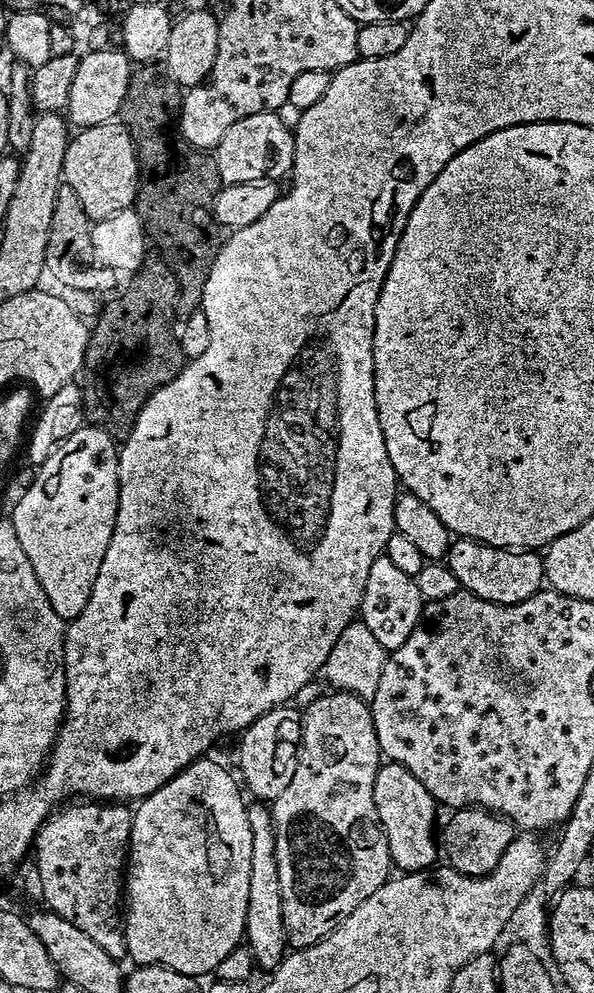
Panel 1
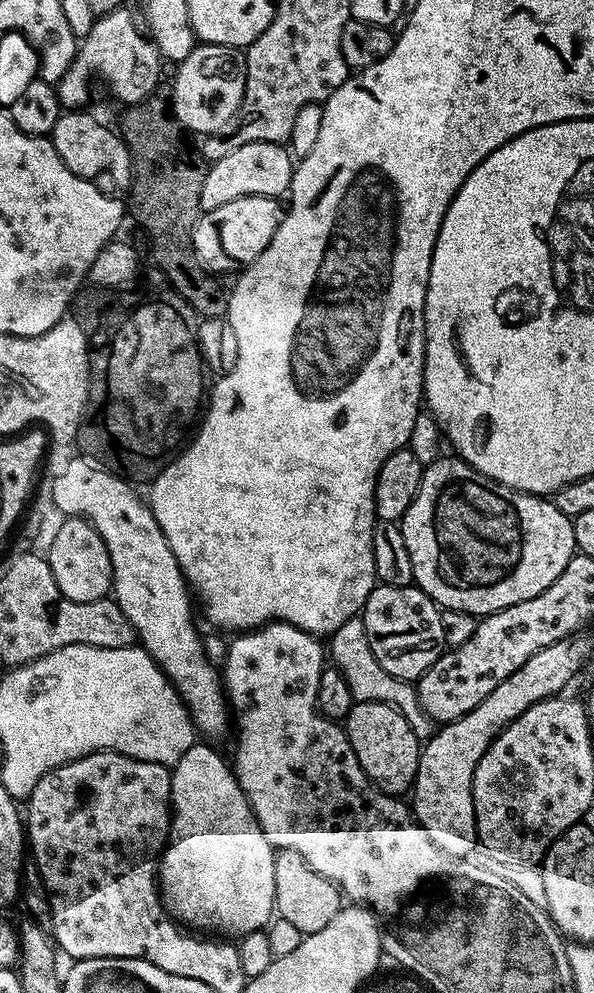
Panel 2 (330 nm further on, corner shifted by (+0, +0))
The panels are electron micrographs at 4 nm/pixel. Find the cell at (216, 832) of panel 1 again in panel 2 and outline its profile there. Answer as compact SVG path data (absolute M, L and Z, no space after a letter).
M197 742L182 754L171 773L168 843L164 845L158 865L158 887L164 908L173 920L204 934L239 938L261 931L273 919L276 907L274 862L277 849L266 842L266 834L262 834L229 761L225 757L223 760L210 745Z

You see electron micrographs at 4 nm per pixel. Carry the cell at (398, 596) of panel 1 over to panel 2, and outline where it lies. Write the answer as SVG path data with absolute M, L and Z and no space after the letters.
M377 583L370 598L366 598L362 619L378 666L399 680L419 680L446 651L440 614L441 609L421 588Z

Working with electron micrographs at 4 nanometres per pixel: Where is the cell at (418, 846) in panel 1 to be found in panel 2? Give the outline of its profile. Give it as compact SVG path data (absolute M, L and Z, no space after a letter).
M382 702L353 703L346 717L346 731L354 754L358 754L358 762L362 766L362 770L371 778L376 787L389 794L404 794L404 791L407 793L415 785L422 741L416 737L410 722L406 722L406 718L402 718L398 709L391 708L390 705Z

